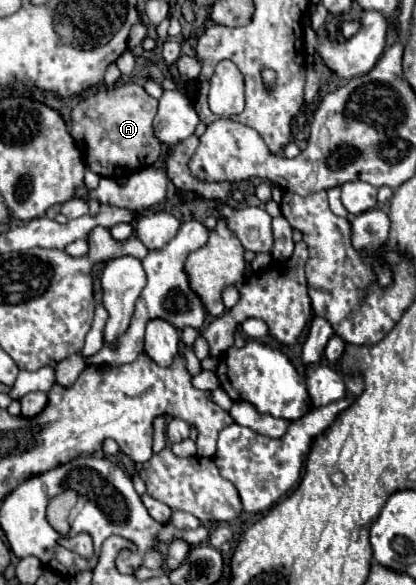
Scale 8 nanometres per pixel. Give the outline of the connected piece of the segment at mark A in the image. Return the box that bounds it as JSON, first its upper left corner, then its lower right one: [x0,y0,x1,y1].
[71,83,161,179]

